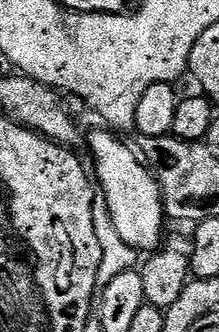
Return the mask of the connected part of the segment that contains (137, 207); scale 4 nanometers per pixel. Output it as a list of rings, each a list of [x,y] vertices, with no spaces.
[[[105,132],[109,133],[93,133],[89,137],[89,149],[93,152],[94,163],[97,164],[96,184],[109,204],[123,243],[138,251],[156,250],[162,244],[161,232],[167,226],[165,205],[161,202],[161,188],[150,173],[148,165],[143,163],[138,150],[134,146],[132,149],[131,146],[124,145],[121,142],[124,140],[116,132]]]

